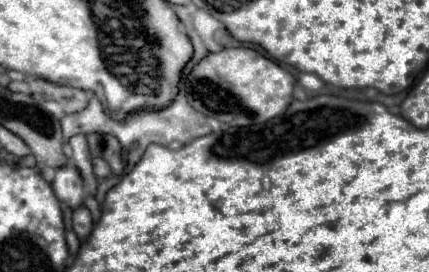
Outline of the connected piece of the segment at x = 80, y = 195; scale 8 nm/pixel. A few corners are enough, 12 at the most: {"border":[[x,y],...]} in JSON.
{"border":[[74,166],[58,168],[56,198],[68,208],[82,206],[86,190]]}

